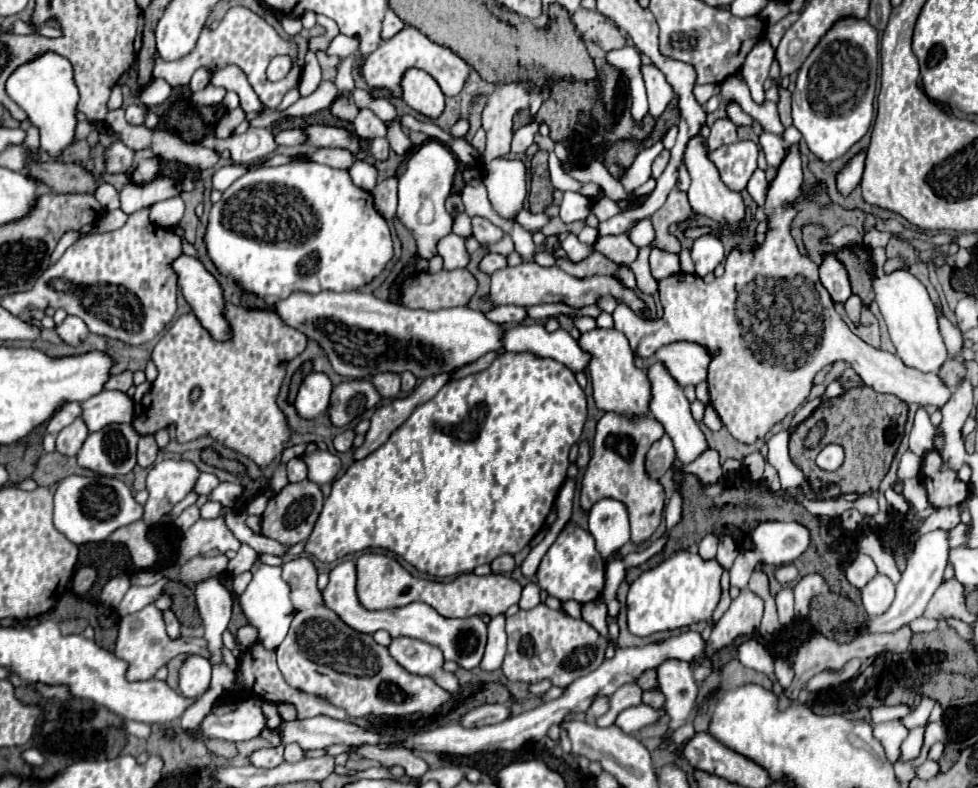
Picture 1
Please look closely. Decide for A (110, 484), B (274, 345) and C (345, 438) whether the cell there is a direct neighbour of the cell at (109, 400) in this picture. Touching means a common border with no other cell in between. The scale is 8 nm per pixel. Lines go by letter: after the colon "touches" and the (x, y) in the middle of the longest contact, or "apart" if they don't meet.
A: apart
B: touches (132, 413)
C: apart

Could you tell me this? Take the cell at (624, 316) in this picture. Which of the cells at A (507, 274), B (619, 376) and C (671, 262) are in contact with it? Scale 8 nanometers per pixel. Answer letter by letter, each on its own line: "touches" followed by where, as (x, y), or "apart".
A: touches (631, 310)
B: touches (627, 340)
C: touches (669, 276)

